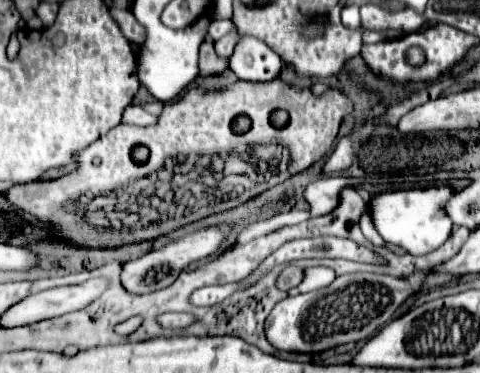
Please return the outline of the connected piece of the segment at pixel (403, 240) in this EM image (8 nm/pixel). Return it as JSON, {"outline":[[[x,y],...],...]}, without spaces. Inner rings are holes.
{"outline":[[[425,187],[411,191],[391,191],[371,199],[369,213],[373,213],[375,229],[393,245],[405,247],[411,255],[425,255],[435,251],[451,233],[451,219],[445,211],[451,199],[451,187]]]}

